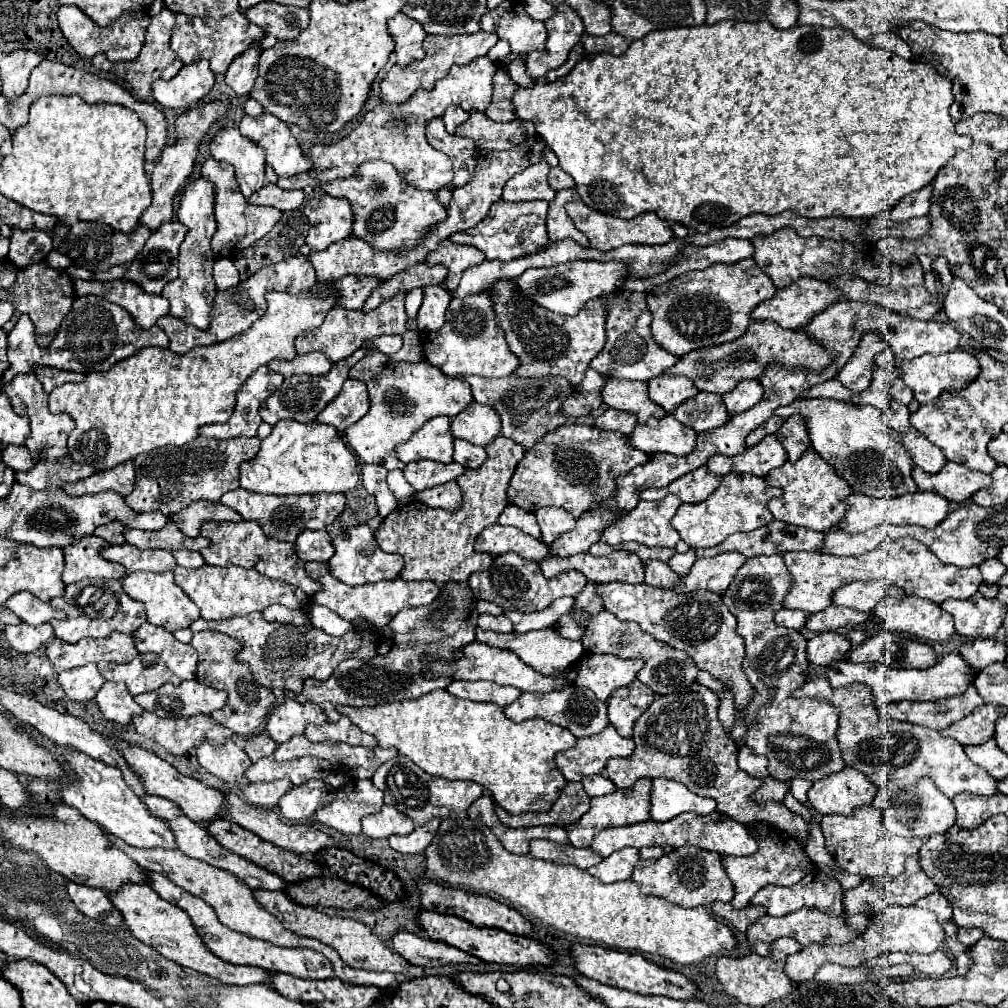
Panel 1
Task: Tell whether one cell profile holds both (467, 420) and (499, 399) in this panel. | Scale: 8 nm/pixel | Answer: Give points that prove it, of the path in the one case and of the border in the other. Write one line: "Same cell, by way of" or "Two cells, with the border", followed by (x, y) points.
Two cells, with the border (474, 401), (491, 406), (491, 408), (497, 411), (502, 422), (500, 435)

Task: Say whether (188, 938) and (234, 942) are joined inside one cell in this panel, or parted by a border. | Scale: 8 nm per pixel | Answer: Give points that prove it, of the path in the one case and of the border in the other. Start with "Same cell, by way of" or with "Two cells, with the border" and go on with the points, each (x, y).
Two cells, with the border (148, 884), (163, 900), (175, 904), (175, 906), (182, 908), (187, 913), (200, 939), (215, 956), (234, 965), (261, 967), (270, 973)

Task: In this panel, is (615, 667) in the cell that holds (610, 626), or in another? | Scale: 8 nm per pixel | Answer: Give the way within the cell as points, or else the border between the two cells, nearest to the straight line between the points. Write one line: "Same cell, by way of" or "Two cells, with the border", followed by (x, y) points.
Two cells, with the border (585, 654), (613, 655), (624, 659), (643, 659), (645, 661), (645, 665), (644, 668), (638, 673), (637, 679)

